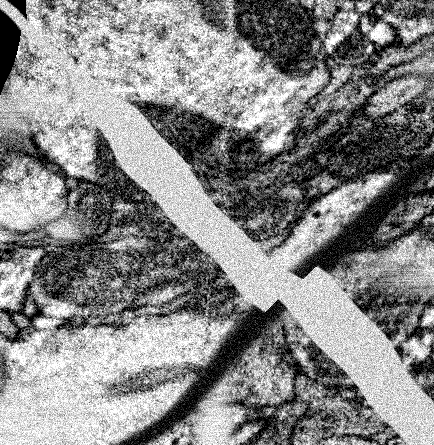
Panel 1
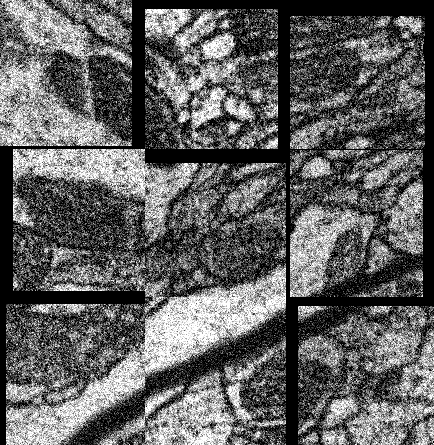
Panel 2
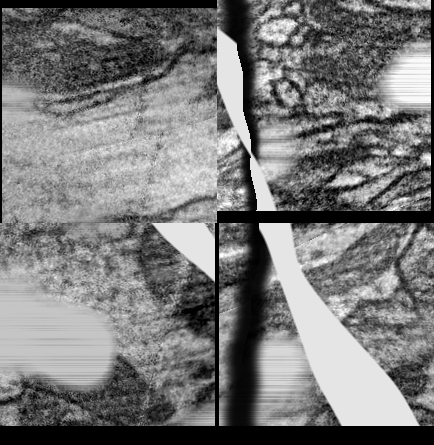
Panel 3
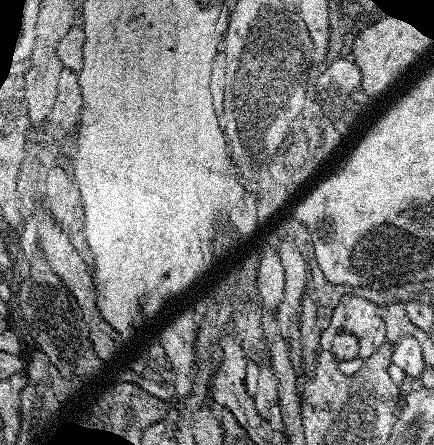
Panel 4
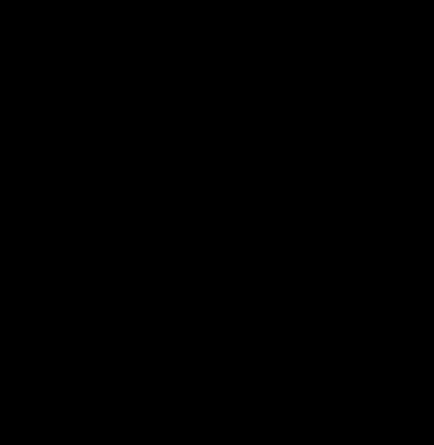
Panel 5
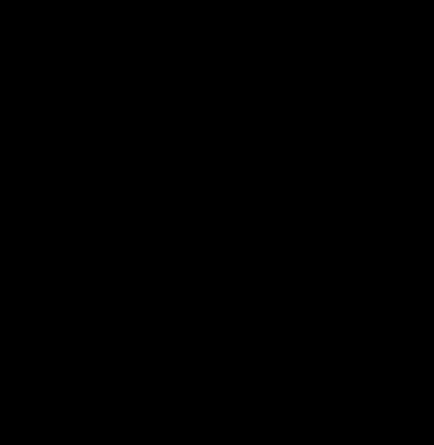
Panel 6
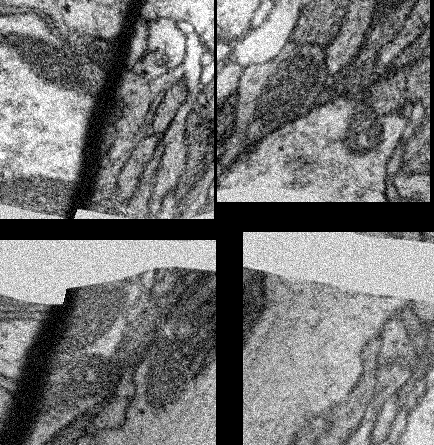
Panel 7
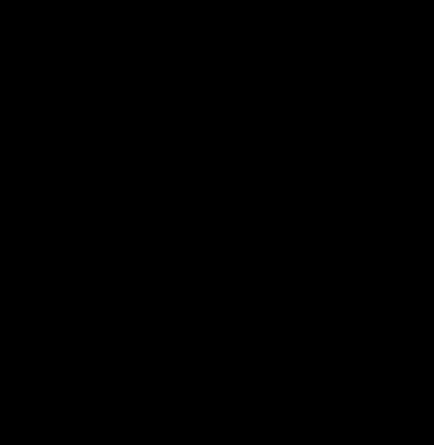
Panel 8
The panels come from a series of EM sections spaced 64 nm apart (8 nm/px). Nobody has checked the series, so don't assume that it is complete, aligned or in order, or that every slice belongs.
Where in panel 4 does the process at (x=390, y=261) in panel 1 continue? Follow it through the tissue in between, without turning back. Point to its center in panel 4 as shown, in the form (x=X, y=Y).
(x=50, y=311)

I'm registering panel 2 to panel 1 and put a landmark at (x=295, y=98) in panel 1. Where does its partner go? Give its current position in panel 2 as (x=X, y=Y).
(x=174, y=189)

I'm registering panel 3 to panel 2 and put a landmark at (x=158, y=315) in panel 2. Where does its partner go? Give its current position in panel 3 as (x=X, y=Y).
(x=181, y=76)

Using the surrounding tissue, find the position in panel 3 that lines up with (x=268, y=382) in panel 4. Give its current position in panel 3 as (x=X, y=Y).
(x=343, y=164)

